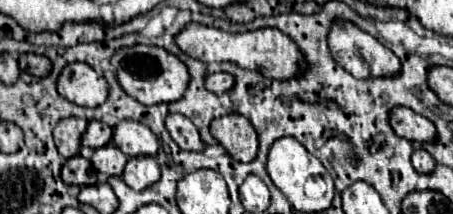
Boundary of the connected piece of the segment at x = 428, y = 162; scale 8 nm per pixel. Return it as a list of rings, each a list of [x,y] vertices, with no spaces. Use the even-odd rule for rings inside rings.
[[[415,150],[413,164],[415,164],[415,170],[421,174],[429,174],[435,168],[435,160],[425,150]]]

